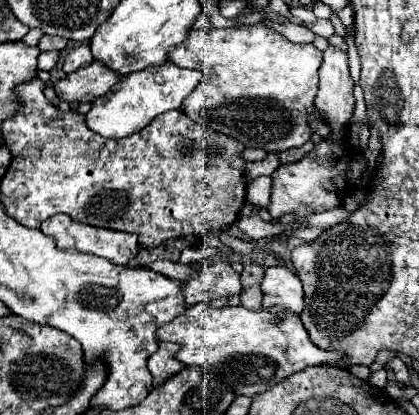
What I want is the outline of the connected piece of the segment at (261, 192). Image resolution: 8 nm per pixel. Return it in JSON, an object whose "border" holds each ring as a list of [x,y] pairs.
{"border":[[[256,177],[248,183],[246,201],[256,205],[258,209],[268,209],[270,205],[270,191],[272,191],[272,177]]]}

